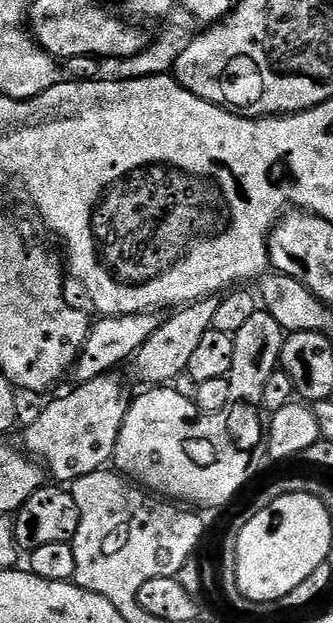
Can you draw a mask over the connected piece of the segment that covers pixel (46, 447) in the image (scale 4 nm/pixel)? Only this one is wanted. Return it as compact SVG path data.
M111 371L91 381L75 384L71 393L50 401L26 429L25 452L33 455L58 483L73 483L84 475L105 470L111 464L132 392L122 377Z

